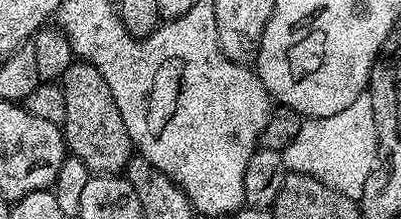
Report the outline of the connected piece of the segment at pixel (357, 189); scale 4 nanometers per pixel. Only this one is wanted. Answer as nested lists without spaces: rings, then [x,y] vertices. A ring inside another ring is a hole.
[[[368,92],[361,93],[359,99],[351,103],[351,107],[343,107],[339,115],[310,117],[302,120],[299,135],[295,135],[295,139],[291,139],[289,146],[281,150],[281,158],[288,172],[311,175],[327,187],[331,187],[336,193],[342,193],[351,200],[360,202],[363,187],[367,184],[367,175],[371,175],[371,171],[377,165],[377,128]]]

